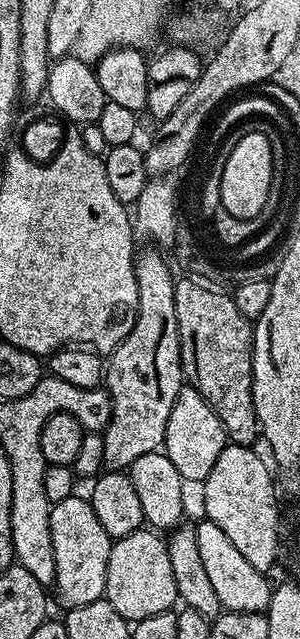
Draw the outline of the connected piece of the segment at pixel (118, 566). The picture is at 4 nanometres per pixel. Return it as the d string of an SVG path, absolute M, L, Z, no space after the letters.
M140 527L112 544L105 600L129 623L149 619L149 615L161 615L176 608L179 592L173 579L173 566L169 564L167 542L158 532Z

